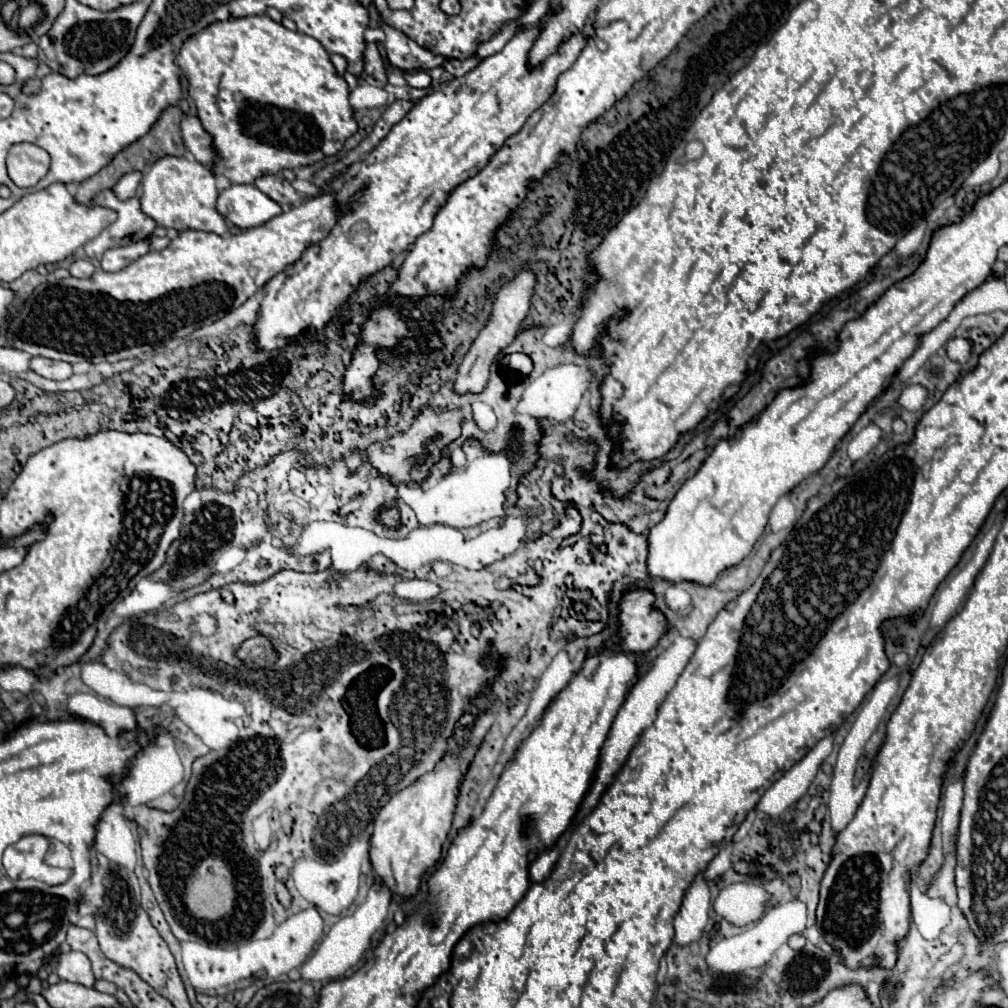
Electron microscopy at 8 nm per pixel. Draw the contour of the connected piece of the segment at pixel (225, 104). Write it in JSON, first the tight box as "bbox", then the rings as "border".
{"bbox":[176,15,358,185],"border":[[[268,15],[232,17],[210,23],[184,41],[176,55],[176,65],[186,73],[188,95],[196,103],[202,127],[212,135],[216,159],[210,169],[214,175],[224,175],[232,185],[254,183],[262,175],[312,165],[338,153],[342,143],[358,129],[348,103],[348,85],[336,75],[326,49],[308,35],[288,31]]]}

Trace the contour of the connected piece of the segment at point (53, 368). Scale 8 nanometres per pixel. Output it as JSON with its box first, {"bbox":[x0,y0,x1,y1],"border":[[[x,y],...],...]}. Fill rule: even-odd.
{"bbox":[30,357,72,381],"border":[[[34,357],[30,359],[30,371],[46,377],[46,379],[54,379],[54,381],[62,381],[68,379],[72,375],[72,365],[64,363],[64,361],[52,361],[52,359],[44,359],[44,357]]]}

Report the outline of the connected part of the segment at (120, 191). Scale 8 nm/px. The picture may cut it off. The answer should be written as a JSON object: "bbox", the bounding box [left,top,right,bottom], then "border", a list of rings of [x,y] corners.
{"bbox":[112,171,142,201],"border":[[[132,171],[132,173],[124,175],[124,177],[116,183],[116,187],[112,187],[112,191],[116,193],[116,197],[118,197],[120,201],[128,201],[128,199],[136,197],[136,189],[138,189],[138,185],[140,185],[140,179],[142,179],[142,173],[140,173],[140,171]]]}

